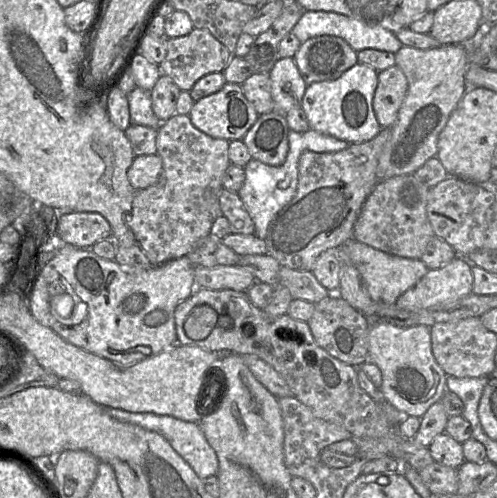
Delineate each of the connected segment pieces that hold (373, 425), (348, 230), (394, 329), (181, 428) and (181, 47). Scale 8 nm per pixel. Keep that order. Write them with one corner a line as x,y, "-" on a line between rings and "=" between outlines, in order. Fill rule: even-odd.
196,287
193,294
175,309
177,341
183,346
195,346
215,353
251,354
265,361
285,380
294,397
310,408
312,413
329,423
341,426
360,438
381,438
393,434
392,427
379,405
361,389
357,368
328,354
319,347
307,322
284,314
269,318
250,300
246,291
210,290
-
208,305
218,315
228,315
233,320
230,328
216,325
204,340
193,340
185,332
184,324
196,307
=
382,128
371,140
350,144
337,152
304,151
299,158
296,194
269,224
264,240
266,254
275,258
280,266
312,272
321,253
339,250
352,239
360,211
378,183
378,160
390,132
390,128
=
370,321
368,353
368,361
375,363
381,371
380,390
385,400
403,415
420,418
445,394
447,375
433,356
430,327
400,327
389,322
=
111,407
104,408
111,417
120,422
134,424
163,436
172,448
191,466
200,479
204,480
210,476
216,476
219,465
217,455
207,442
198,423
180,420
168,415
133,413
=
194,28
185,36
166,38
167,54
159,64
161,73
170,77
181,91
190,91
197,80
203,76
222,72
233,55
208,30

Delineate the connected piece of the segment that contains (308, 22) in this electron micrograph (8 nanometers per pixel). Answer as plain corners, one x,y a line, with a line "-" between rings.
303,11
291,32
301,43
322,35
337,36
344,39
356,52
372,48
395,54
403,46
388,23
367,22
363,19
355,19
337,12

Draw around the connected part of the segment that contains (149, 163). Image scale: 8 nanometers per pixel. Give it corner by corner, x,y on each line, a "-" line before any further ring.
158,154
134,157
127,171
127,179
135,190
155,185
163,173
162,159

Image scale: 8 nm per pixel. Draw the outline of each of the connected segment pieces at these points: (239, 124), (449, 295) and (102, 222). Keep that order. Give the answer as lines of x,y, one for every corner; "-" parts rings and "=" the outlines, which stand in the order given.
227,82
219,91
194,102
188,116
191,123
205,134
213,138
232,141
243,139
250,127
257,121
259,114
245,97
242,86
=
457,255
439,269
429,269
414,286
400,295
395,304
408,311
455,301
472,293
472,264
=
57,213
56,235
65,243
81,249
91,249
98,241
111,239
108,221
98,213

